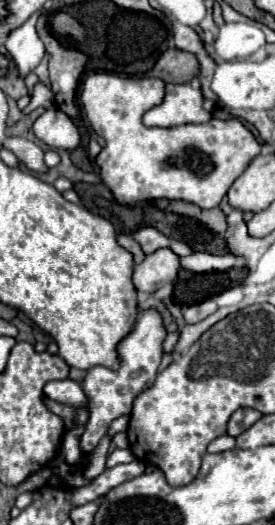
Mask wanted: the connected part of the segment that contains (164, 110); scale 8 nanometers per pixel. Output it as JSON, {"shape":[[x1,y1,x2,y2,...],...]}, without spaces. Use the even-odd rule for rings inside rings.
{"shape":[[166,84,166,98,160,106,154,106,144,114,146,126,180,126,190,122,208,122,214,114,204,108,204,94,200,88,194,88,190,84]]}

